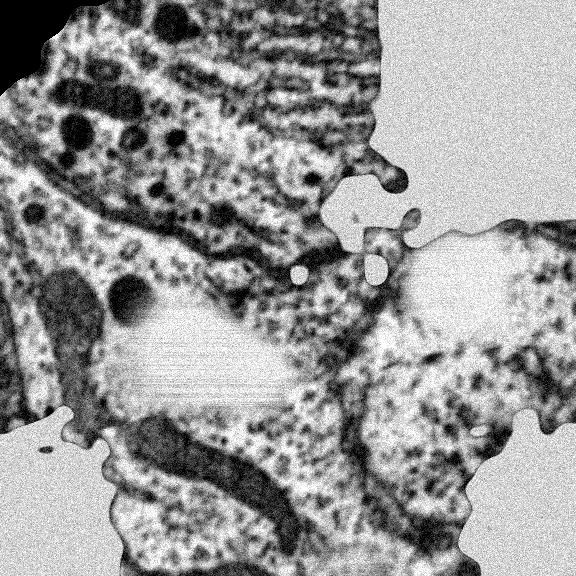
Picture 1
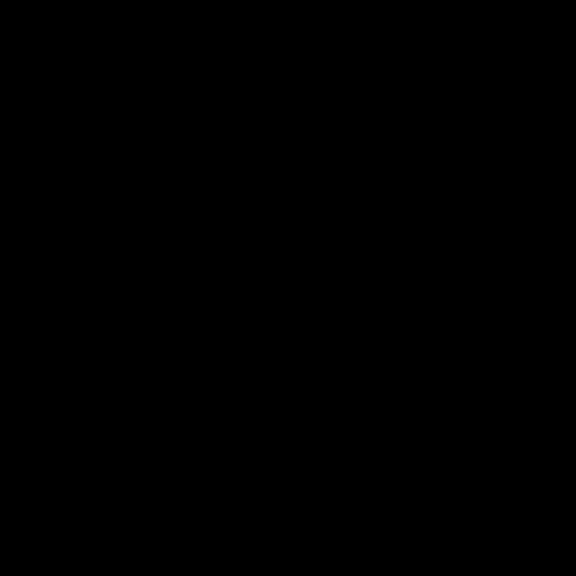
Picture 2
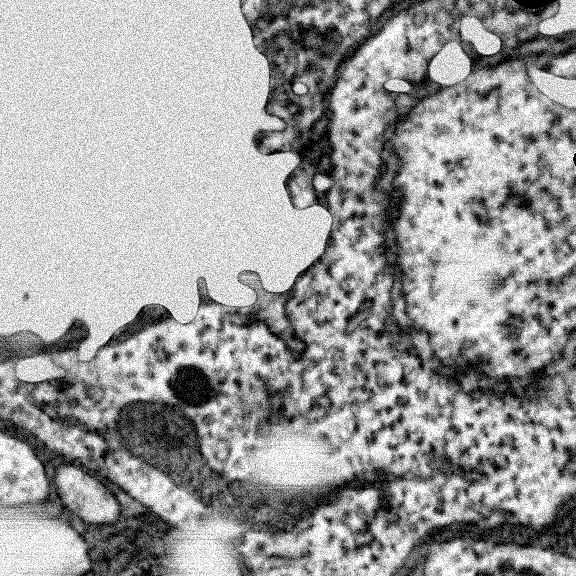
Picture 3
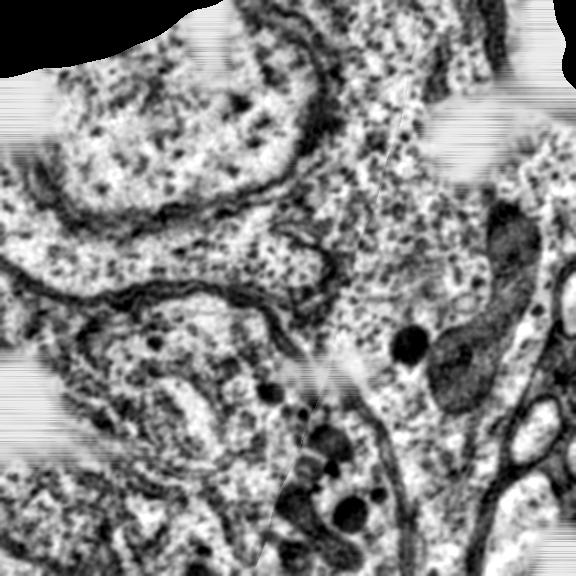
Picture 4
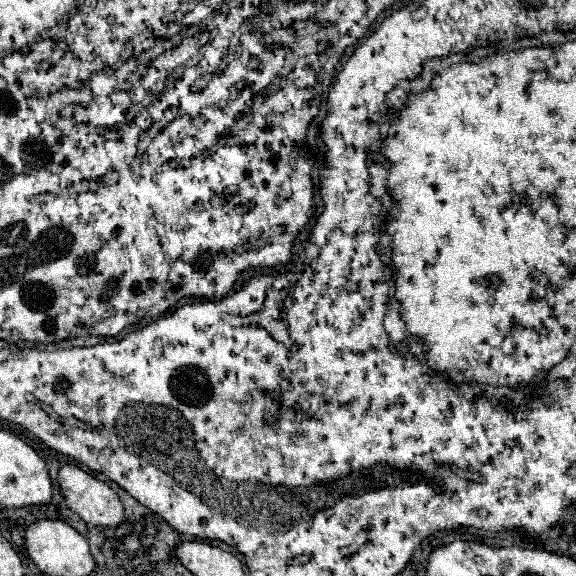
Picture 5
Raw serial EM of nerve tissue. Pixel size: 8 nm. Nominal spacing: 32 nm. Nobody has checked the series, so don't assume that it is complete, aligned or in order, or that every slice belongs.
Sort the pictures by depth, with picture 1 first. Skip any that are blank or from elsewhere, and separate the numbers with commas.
1, 5, 3, 4

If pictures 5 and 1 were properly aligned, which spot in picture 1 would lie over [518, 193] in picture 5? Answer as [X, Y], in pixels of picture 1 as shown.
[543, 366]

